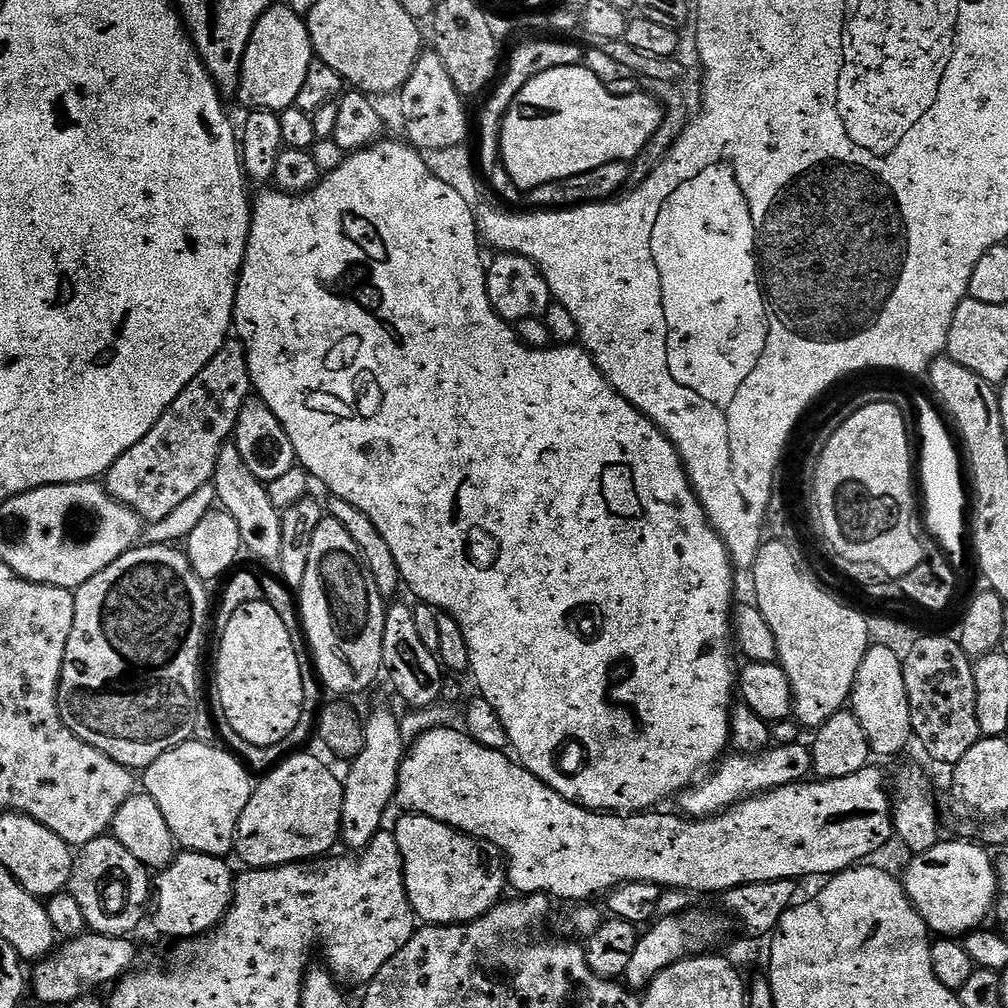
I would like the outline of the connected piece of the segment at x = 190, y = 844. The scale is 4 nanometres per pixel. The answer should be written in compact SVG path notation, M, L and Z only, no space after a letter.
M193 738L174 750L166 750L162 758L143 769L142 788L158 802L158 810L162 810L162 818L166 818L166 826L170 826L170 834L181 849L224 858L233 851L238 818L250 802L254 780L223 747L199 744L198 740Z

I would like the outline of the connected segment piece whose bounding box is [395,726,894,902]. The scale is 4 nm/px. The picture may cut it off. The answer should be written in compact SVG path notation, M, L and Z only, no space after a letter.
M437 726L431 728L428 732L421 734L417 740L411 741L404 760L400 764L395 803L397 805L401 804L405 813L434 818L446 826L465 832L468 836L498 846L498 850L503 854L506 861L509 885L513 889L516 887L520 891L517 893L520 894L547 894L552 898L557 896L560 900L588 902L593 899L591 896L601 895L600 897L603 897L611 892L613 888L619 888L622 884L656 884L662 890L681 888L684 892L717 892L717 894L723 894L729 888L742 886L750 882L799 881L801 878L810 875L822 875L831 878L837 872L855 868L861 862L867 861L864 860L867 856L872 856L879 848L886 847L888 839L891 841L894 836L890 788L889 785L888 788L884 785L884 776L875 766L858 770L846 778L817 779L816 784L812 784L813 782L797 782L787 784L781 788L773 788L771 792L762 792L759 796L749 796L741 800L740 803L732 805L725 812L717 812L715 816L707 818L685 818L680 814L667 816L664 810L649 810L643 814L605 814L603 812L593 812L580 804L562 798L562 794L550 790L550 786L546 786L546 782L542 782L537 776L530 774L530 770L526 770L523 764L513 759L507 751L488 749L486 746L479 745L478 742L472 740L467 732L459 727L458 729L448 727Z

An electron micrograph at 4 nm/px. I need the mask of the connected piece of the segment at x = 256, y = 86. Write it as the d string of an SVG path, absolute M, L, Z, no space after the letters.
M273 3L262 18L258 18L258 26L254 26L254 34L250 34L250 42L246 46L246 54L240 71L240 87L238 97L245 104L245 109L261 112L281 113L295 105L298 90L302 90L302 81L306 78L306 70L310 70L310 62L314 59L312 39L308 33L305 17L287 3Z

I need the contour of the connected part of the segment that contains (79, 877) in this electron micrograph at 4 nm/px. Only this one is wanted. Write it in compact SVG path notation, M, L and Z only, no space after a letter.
M105 834L94 838L75 853L67 891L72 892L78 906L82 906L82 915L95 935L128 938L143 922L144 907L147 904L149 907L150 872L115 836Z

